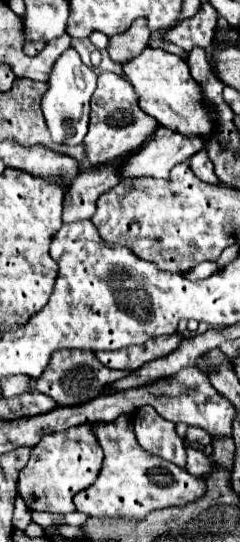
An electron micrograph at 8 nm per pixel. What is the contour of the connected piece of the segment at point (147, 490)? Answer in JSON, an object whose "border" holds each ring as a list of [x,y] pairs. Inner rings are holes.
{"border":[[[120,415],[116,421],[110,423],[94,423],[94,427],[98,443],[104,449],[104,465],[96,483],[74,497],[76,511],[88,517],[144,519],[150,511],[164,507],[182,507],[190,501],[200,499],[206,493],[206,479],[142,451],[134,435],[130,415]]]}

